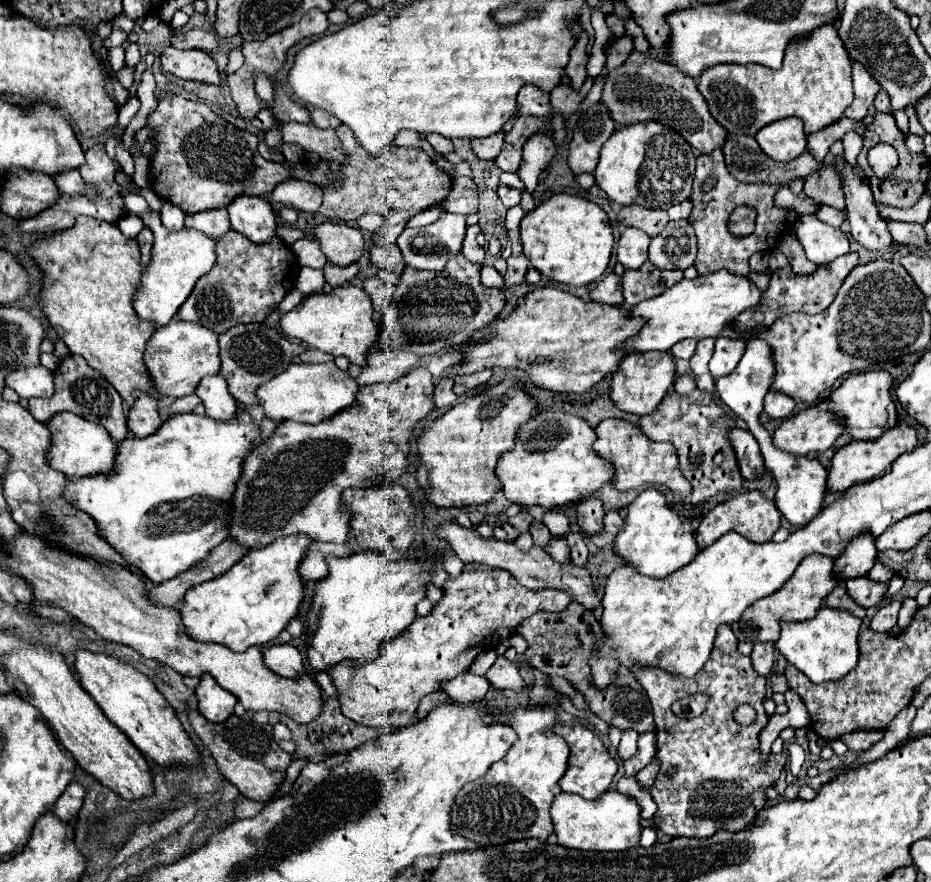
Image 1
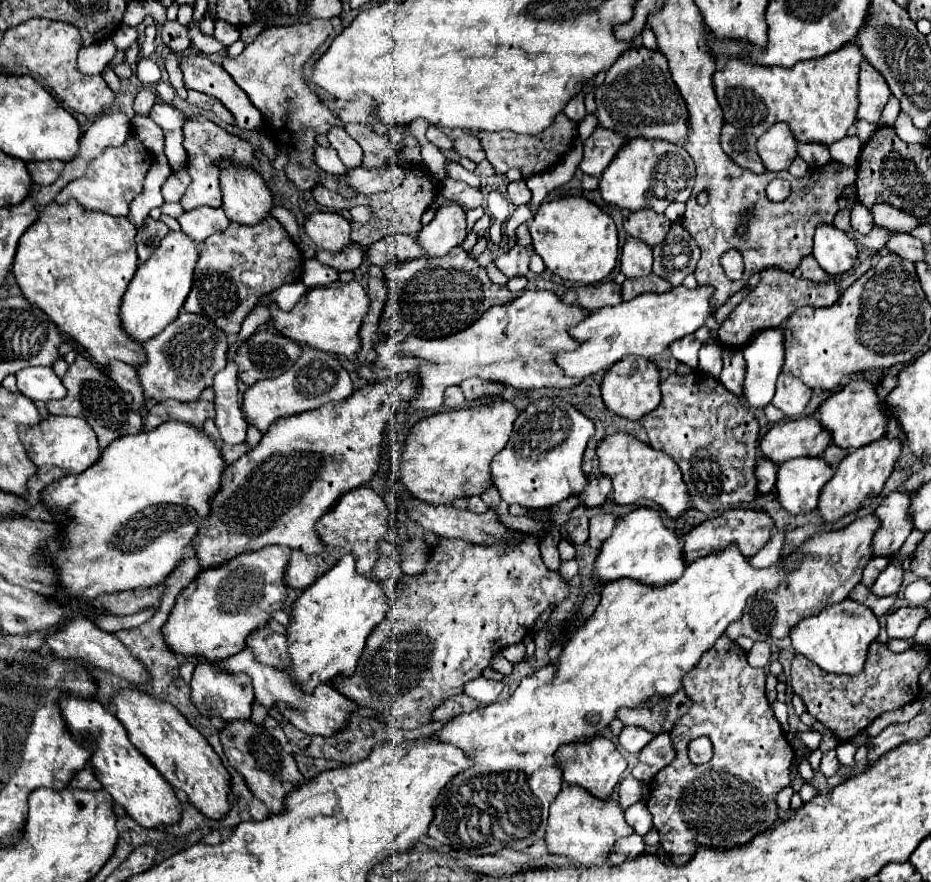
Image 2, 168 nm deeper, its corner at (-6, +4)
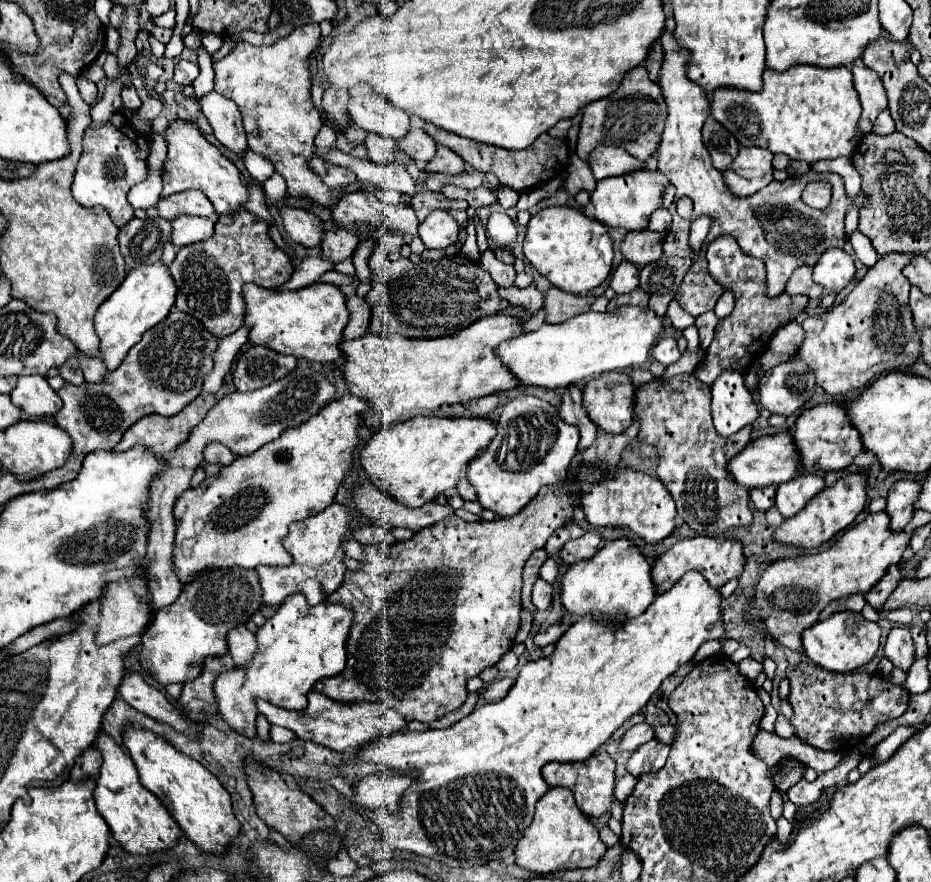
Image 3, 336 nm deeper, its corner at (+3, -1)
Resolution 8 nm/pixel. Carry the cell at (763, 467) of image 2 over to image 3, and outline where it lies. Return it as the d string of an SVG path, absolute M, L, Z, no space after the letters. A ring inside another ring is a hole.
M769 486L769 488L759 488L759 490L751 490L751 502L755 504L757 510L769 510L775 502L775 490L777 486Z

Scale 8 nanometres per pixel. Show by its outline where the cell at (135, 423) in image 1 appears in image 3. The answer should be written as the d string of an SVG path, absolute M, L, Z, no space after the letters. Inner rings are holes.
M77 352L77 358L81 362L81 368L83 368L87 382L101 382L109 374L109 370L105 368L105 362L101 358L91 358L91 356L85 356L81 352Z

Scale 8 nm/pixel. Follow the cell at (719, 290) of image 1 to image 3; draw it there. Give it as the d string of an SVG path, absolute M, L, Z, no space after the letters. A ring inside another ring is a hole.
M619 306L613 312L585 312L579 314L567 322L561 324L543 324L535 332L521 334L513 340L505 340L499 348L497 354L503 360L505 366L515 374L515 378L521 382L521 386L543 386L543 388L561 388L569 386L571 382L579 382L585 378L595 378L601 376L603 372L613 372L613 370L627 370L635 368L647 362L647 356L651 348L665 336L665 316L657 316L651 308L641 308L641 306Z

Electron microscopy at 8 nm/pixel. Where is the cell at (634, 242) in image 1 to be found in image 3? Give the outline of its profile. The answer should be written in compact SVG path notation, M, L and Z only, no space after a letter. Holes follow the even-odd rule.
M623 260L617 270L611 276L609 286L617 292L617 294L625 294L631 292L633 288L639 286L639 268L627 260Z

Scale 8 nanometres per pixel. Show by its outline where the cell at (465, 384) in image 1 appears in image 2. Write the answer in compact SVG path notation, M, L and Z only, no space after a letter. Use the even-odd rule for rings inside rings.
M466 379L462 383L462 393L466 399L480 399L480 397L498 397L504 391L504 385L500 383L482 383L482 379Z

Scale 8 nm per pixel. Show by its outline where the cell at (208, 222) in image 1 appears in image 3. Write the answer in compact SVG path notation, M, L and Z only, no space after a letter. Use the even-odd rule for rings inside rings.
M177 216L171 220L173 226L173 244L177 248L203 242L213 236L213 226L215 226L215 216L211 218L197 218L197 216Z

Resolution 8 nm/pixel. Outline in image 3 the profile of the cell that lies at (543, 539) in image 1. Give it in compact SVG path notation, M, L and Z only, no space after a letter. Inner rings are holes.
M537 550L537 552L531 554L531 558L527 560L525 570L523 570L522 605L532 614L535 614L537 611L531 601L532 588L533 584L535 584L535 580L539 578L539 568L543 566L545 560L547 560L547 552L545 552L545 550Z

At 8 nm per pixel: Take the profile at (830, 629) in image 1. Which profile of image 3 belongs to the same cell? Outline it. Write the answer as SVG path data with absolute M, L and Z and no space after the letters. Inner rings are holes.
M849 610L831 614L829 618L813 624L811 628L805 628L801 634L803 654L811 662L829 672L843 672L843 674L865 666L875 656L879 640L881 640L881 628L877 626L877 622L865 620L859 612L849 612Z

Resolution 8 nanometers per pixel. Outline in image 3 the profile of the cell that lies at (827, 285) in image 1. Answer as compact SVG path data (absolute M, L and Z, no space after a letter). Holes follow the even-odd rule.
M719 236L717 240L713 240L707 250L707 260L713 278L723 284L725 290L731 290L735 294L735 310L727 318L719 320L715 328L715 338L707 348L705 362L695 370L697 378L711 386L715 378L725 370L745 372L767 350L775 330L803 314L809 298L791 296L787 292L779 294L777 298L765 296L765 264L757 258L745 256L733 236Z

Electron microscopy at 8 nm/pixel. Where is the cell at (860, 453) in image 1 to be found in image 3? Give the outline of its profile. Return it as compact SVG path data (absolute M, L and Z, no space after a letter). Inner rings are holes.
M863 470L849 472L843 478L839 478L833 486L825 488L813 500L809 500L807 506L799 514L785 520L775 530L775 534L773 534L775 540L779 540L783 544L793 544L793 546L805 546L805 548L815 548L821 542L831 540L839 530L847 528L867 506L867 478L869 476Z

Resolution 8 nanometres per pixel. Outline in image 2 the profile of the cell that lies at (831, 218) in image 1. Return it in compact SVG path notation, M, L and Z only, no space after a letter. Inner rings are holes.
M860 203L854 205L852 209L852 215L850 215L850 223L854 227L854 231L858 231L860 235L868 235L874 227L874 219L872 219L872 213L866 211L866 207L862 207Z

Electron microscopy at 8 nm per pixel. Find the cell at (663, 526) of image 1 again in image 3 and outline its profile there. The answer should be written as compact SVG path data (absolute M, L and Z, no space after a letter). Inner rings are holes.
M623 536L605 542L593 558L573 564L561 576L561 602L571 614L593 614L605 622L625 622L639 616L655 600L651 570L651 564L631 538Z

